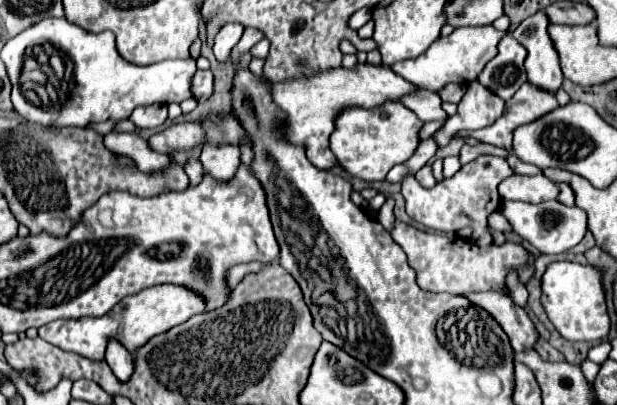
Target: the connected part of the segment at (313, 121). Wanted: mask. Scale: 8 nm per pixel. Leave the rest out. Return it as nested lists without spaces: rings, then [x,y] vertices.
[[[359,64],[357,70],[347,68],[333,68],[321,72],[313,78],[299,78],[287,82],[273,82],[273,100],[279,108],[289,114],[289,122],[285,126],[285,136],[291,142],[303,142],[307,146],[309,162],[319,170],[337,168],[337,158],[329,150],[329,136],[333,132],[333,122],[337,114],[347,106],[363,106],[375,108],[387,100],[399,100],[401,96],[417,90],[407,80],[397,76],[389,66],[373,66],[373,64]]]

